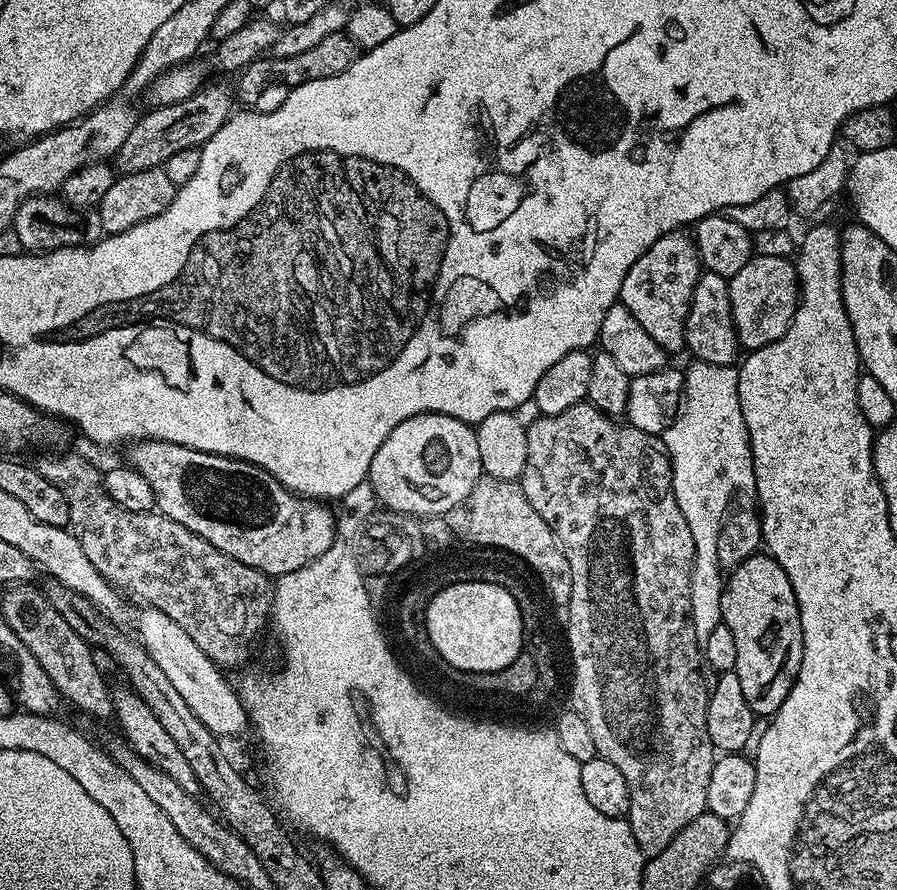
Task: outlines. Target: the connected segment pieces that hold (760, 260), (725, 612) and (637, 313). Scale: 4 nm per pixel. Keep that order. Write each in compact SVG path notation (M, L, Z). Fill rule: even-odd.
M779 254L753 255L751 260L728 280L732 317L736 334L745 349L755 350L782 338L800 303L800 282L796 265L787 256Z
M767 554L746 558L746 562L727 573L720 599L720 618L734 638L734 650L738 653L736 673L750 710L757 717L771 718L782 706L786 694L790 694L804 657L800 611L790 586L790 578L786 578L786 570L782 570L780 563Z
M684 230L666 232L630 266L630 274L626 274L622 282L619 303L628 307L630 314L638 318L638 326L642 326L665 353L683 353L688 312L692 309L692 296L701 275L702 263L695 239Z

